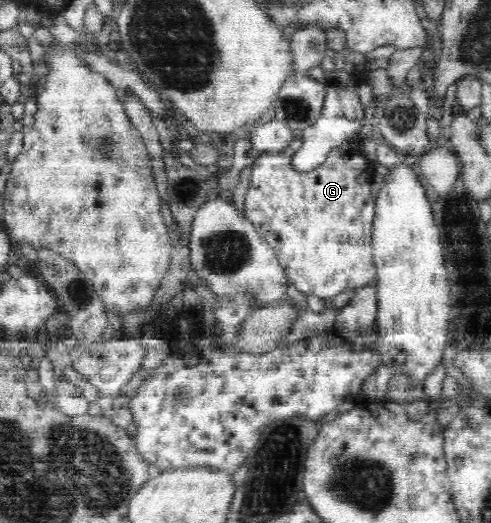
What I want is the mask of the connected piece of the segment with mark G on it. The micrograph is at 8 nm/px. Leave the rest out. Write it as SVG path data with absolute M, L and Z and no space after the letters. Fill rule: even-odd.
M350 139L335 146L325 162L313 170L299 170L294 166L294 156L302 148L299 145L295 143L294 148L289 146L282 153L260 153L254 160L244 210L247 218L274 247L295 288L307 297L333 300L337 294L365 287L376 279L371 242L375 210L374 196L370 191L372 168L361 155L359 143Z

